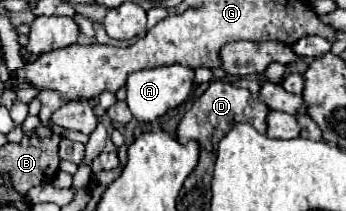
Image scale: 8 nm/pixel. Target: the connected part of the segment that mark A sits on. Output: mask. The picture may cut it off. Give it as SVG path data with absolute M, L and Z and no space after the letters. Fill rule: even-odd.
M179 63L131 73L127 79L127 105L133 113L133 117L139 123L153 123L155 119L165 115L169 109L175 109L177 105L181 105L191 93L193 77L195 77L195 71L191 67L183 67Z

